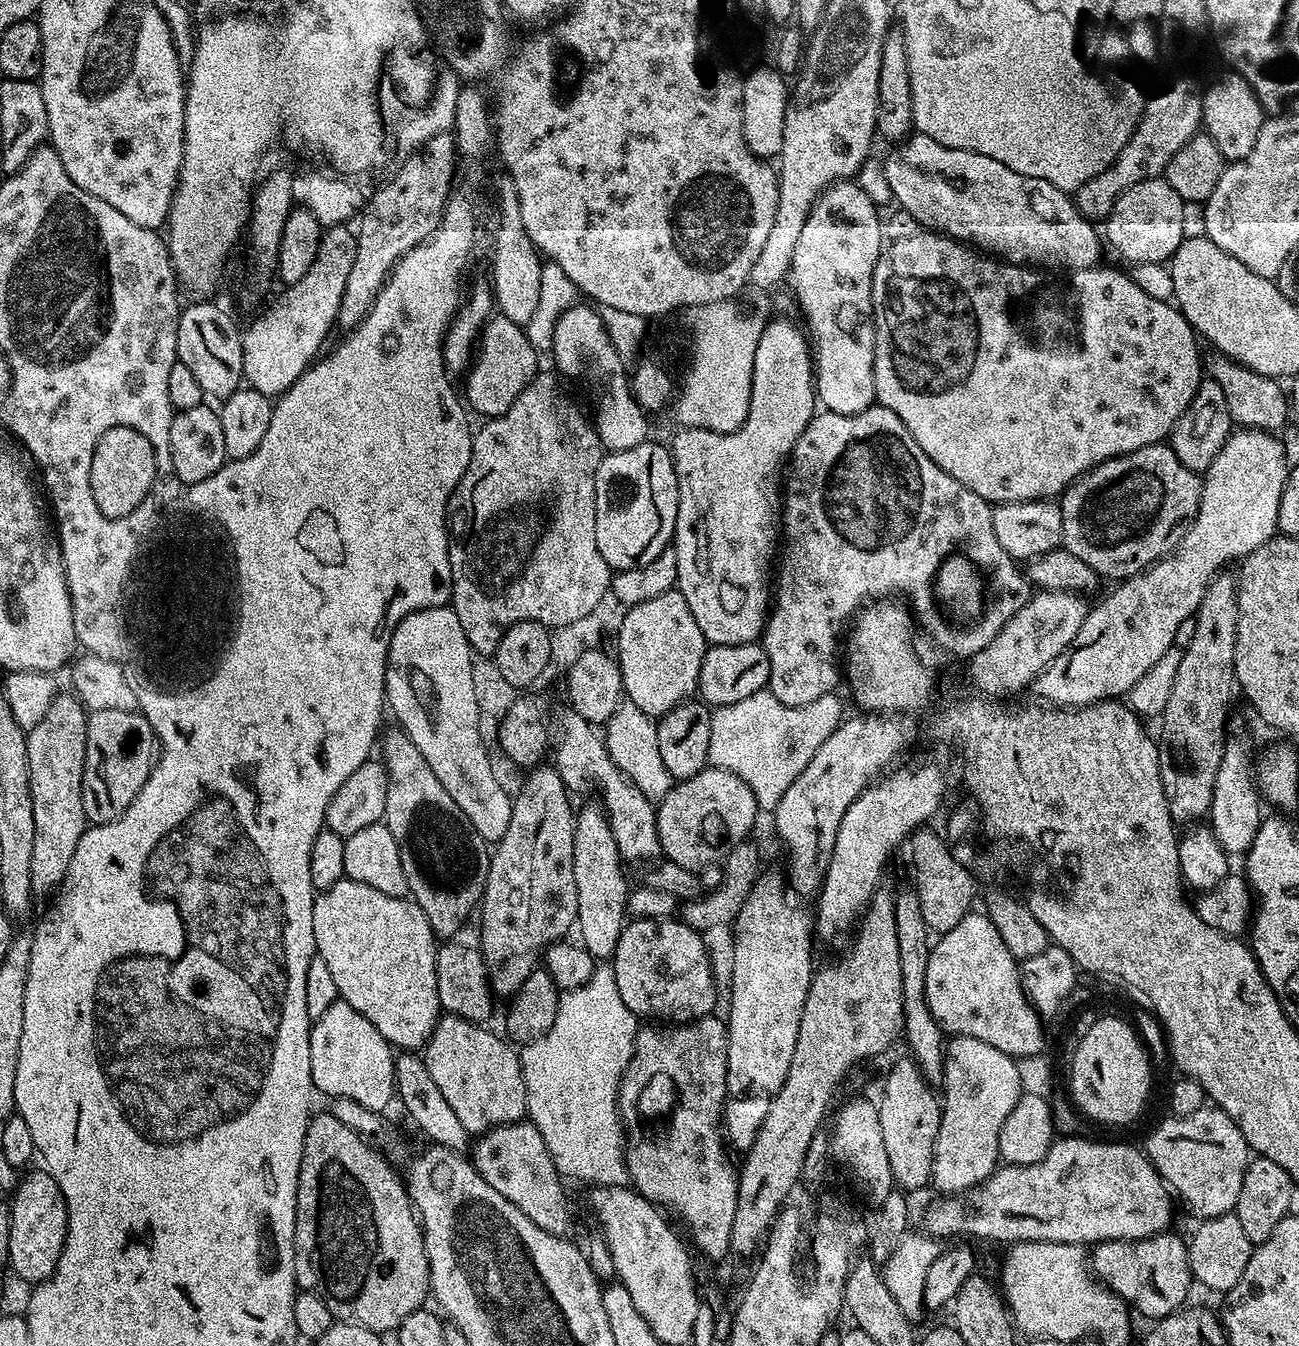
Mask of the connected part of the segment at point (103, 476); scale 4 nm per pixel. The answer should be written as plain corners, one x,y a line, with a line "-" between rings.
112,430
104,436
96,450
92,486
102,508
102,518
114,524
128,522
138,516
152,496
158,476
158,450
142,430

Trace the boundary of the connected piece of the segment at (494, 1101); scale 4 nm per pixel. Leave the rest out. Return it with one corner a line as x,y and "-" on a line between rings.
441,1015
423,1053
430,1078
438,1082
442,1098
450,1102
450,1110
458,1114
458,1122
470,1134
519,1124
528,1115
526,1082
517,1049
486,1029
460,1016

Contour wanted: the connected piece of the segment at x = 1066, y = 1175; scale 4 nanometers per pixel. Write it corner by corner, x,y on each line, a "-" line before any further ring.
1079,1135
1066,1136
1053,1139
1050,1150
1042,1162
1031,1164
1030,1166
1000,1166
991,1176
987,1176
981,1184
967,1189
972,1196
974,1204
974,1226
978,1226
981,1234
989,1236
992,1240
1008,1240
1007,1242
1019,1242
1022,1240
1046,1240
1048,1242
1058,1242
1059,1244
1079,1244
1081,1246
1095,1246
1101,1242
1118,1240
1121,1242
1131,1242
1134,1240
1147,1240
1150,1236
1159,1236
1165,1231
1164,1228
1172,1220
1172,1196
1169,1185
1159,1169
1152,1164
1143,1151
1131,1148
1128,1144
1099,1144
1096,1140
1080,1140

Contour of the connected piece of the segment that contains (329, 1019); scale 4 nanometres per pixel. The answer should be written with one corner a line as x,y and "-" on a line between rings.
337,999
335,1004
311,1025
310,1070
312,1087
317,1093
325,1092
325,1097
342,1096
354,1098
364,1108
377,1114
394,1100
396,1087
396,1062
394,1049
374,1026
354,1006

